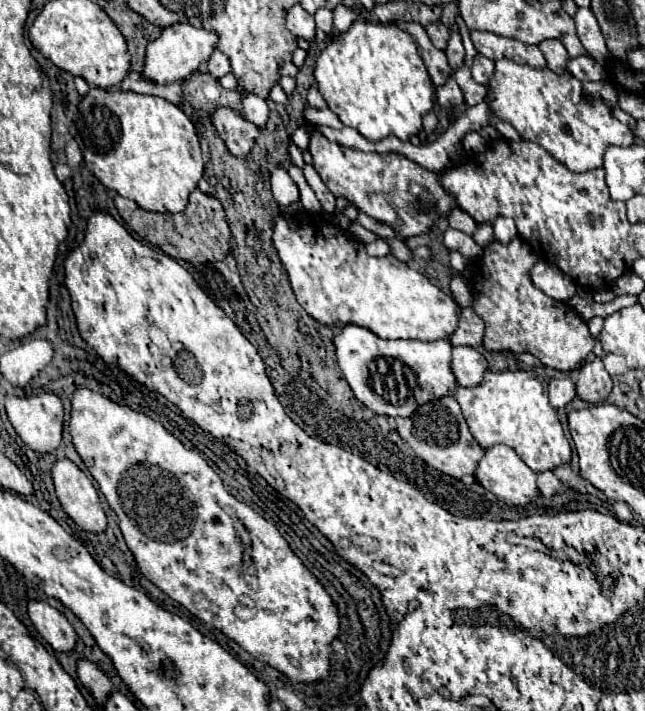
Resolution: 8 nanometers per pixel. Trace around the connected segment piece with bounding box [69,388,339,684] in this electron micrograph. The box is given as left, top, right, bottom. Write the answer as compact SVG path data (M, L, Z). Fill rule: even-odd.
M79 388L71 404L69 432L75 450L117 514L119 528L141 574L169 598L183 604L193 616L219 628L253 658L279 670L289 680L313 684L327 678L331 670L331 642L339 634L339 612L323 584L293 554L279 530L247 504L233 498L211 466L199 454L187 450L159 422L87 388ZM237 526L243 526L249 534L251 564L247 572L241 572L245 544L239 538ZM237 608L253 610L251 618L241 618L235 612Z

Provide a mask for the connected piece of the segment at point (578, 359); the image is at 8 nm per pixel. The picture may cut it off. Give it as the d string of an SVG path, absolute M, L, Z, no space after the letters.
M515 238L507 246L493 240L485 248L483 260L473 262L477 268L477 274L471 280L475 298L473 310L485 322L483 346L495 352L529 352L545 366L561 372L577 370L589 358L595 340L589 334L587 322L571 306L545 296L533 286L529 270L533 268L535 260L537 256L531 252L529 244Z

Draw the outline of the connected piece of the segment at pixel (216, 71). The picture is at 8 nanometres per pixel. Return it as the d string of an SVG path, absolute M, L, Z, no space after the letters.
M213 50L213 54L211 54L209 60L207 60L207 72L209 72L211 76L215 76L215 78L221 78L221 76L229 74L231 68L229 68L227 56L225 56L223 52L219 52L219 50Z

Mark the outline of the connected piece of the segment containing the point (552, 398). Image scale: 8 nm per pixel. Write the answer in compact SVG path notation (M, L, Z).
M571 378L549 382L549 402L553 408L565 408L575 398L575 384Z

